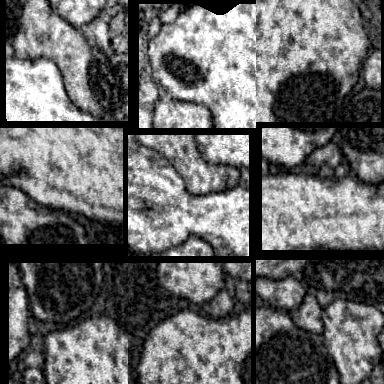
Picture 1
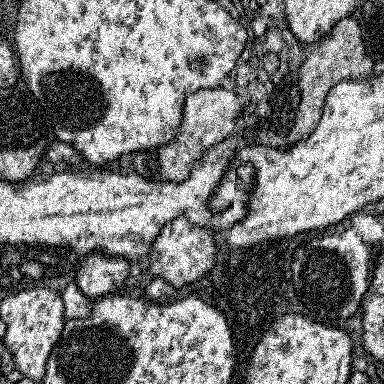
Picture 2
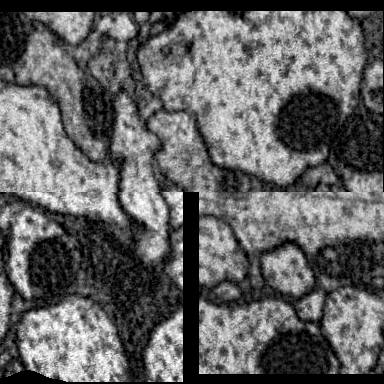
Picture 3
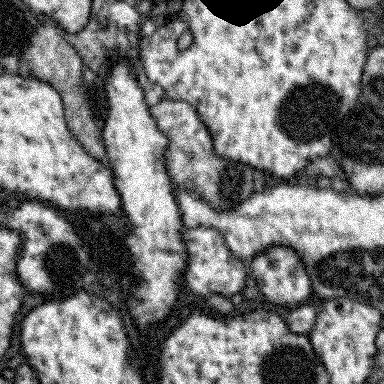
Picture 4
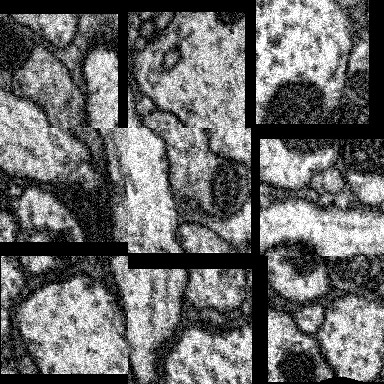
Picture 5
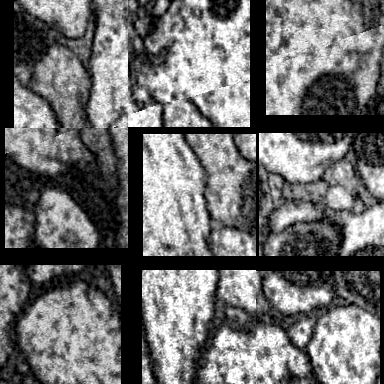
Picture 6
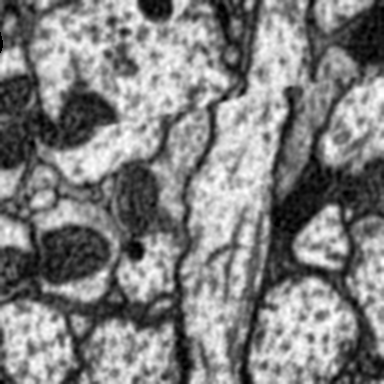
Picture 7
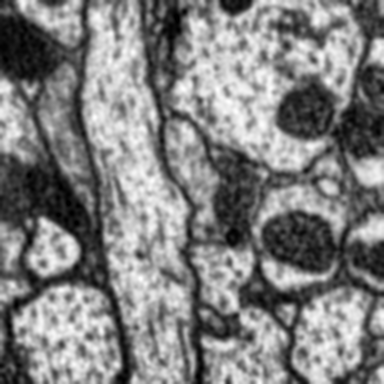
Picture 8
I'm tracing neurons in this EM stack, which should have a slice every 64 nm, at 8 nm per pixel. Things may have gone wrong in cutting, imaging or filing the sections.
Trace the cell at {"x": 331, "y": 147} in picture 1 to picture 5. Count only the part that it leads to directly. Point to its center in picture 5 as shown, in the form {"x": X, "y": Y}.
{"x": 329, "y": 181}

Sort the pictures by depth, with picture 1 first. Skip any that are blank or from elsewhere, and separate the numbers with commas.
1, 2, 3, 4, 5, 6, 7, 8

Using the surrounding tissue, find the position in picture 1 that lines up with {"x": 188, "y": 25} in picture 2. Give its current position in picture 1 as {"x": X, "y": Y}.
{"x": 206, "y": 39}

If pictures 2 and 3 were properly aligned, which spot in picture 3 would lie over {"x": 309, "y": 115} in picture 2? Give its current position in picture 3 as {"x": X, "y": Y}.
{"x": 73, "y": 117}

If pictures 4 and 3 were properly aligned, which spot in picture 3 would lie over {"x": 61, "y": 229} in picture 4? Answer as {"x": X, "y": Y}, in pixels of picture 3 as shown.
{"x": 51, "y": 227}

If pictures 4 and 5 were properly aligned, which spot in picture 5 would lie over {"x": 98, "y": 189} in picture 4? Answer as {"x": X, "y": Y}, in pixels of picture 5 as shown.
{"x": 97, "y": 175}

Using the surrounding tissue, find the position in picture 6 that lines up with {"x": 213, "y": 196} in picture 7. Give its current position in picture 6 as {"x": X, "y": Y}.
{"x": 184, "y": 197}

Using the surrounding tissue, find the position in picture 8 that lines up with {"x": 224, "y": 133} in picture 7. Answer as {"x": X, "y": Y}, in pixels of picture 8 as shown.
{"x": 149, "y": 143}

